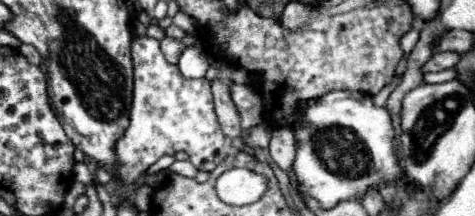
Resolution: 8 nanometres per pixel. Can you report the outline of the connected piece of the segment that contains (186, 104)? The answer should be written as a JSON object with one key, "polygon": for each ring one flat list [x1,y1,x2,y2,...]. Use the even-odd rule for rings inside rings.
{"polygon":[[148,36,134,38,132,42,132,62,134,62,134,98,130,110,130,126,126,134,116,142,116,154,120,160,120,168,116,172,108,172,98,168,96,178,100,184,108,184,110,180,118,180,120,184,132,184,142,176,160,156,176,154,184,150,190,156,190,162,198,170,212,172,224,158,224,134,220,130,210,82,188,80,180,74,178,66,168,64,160,42]]}

